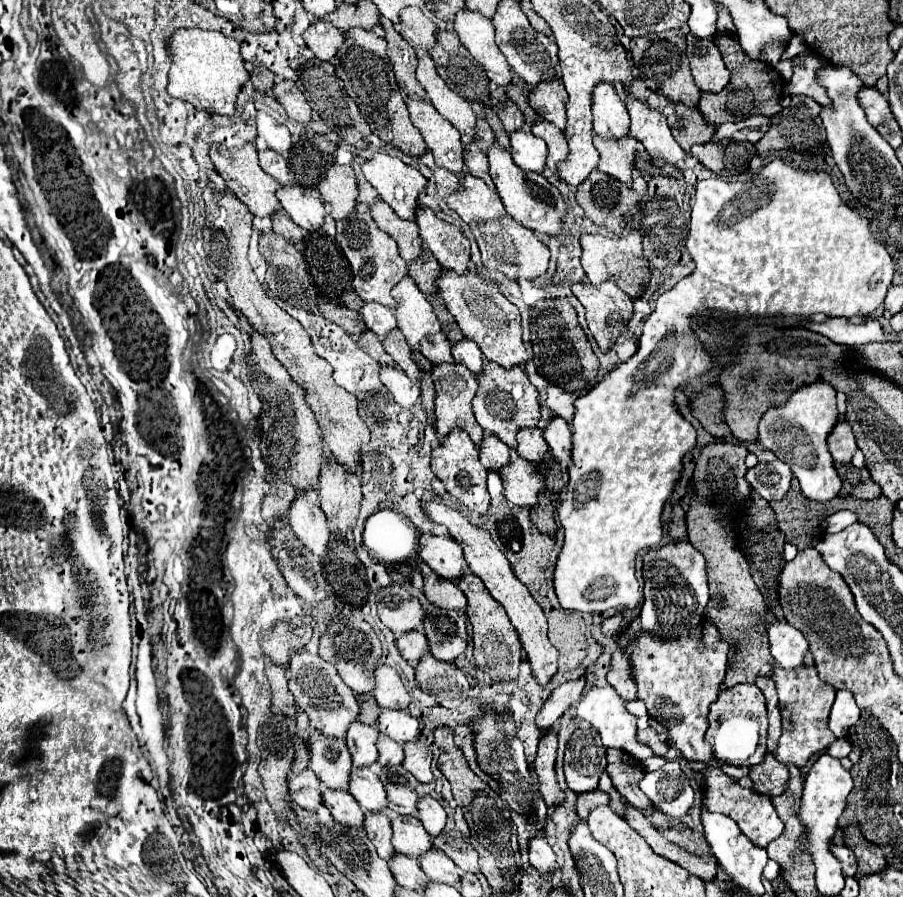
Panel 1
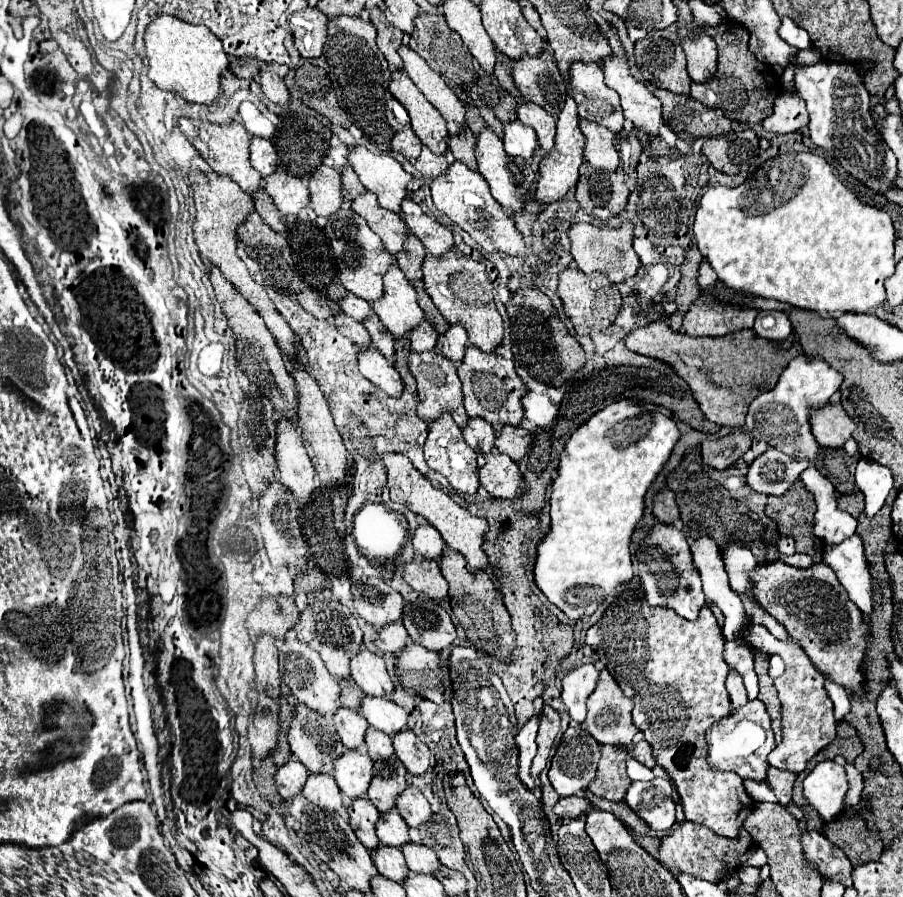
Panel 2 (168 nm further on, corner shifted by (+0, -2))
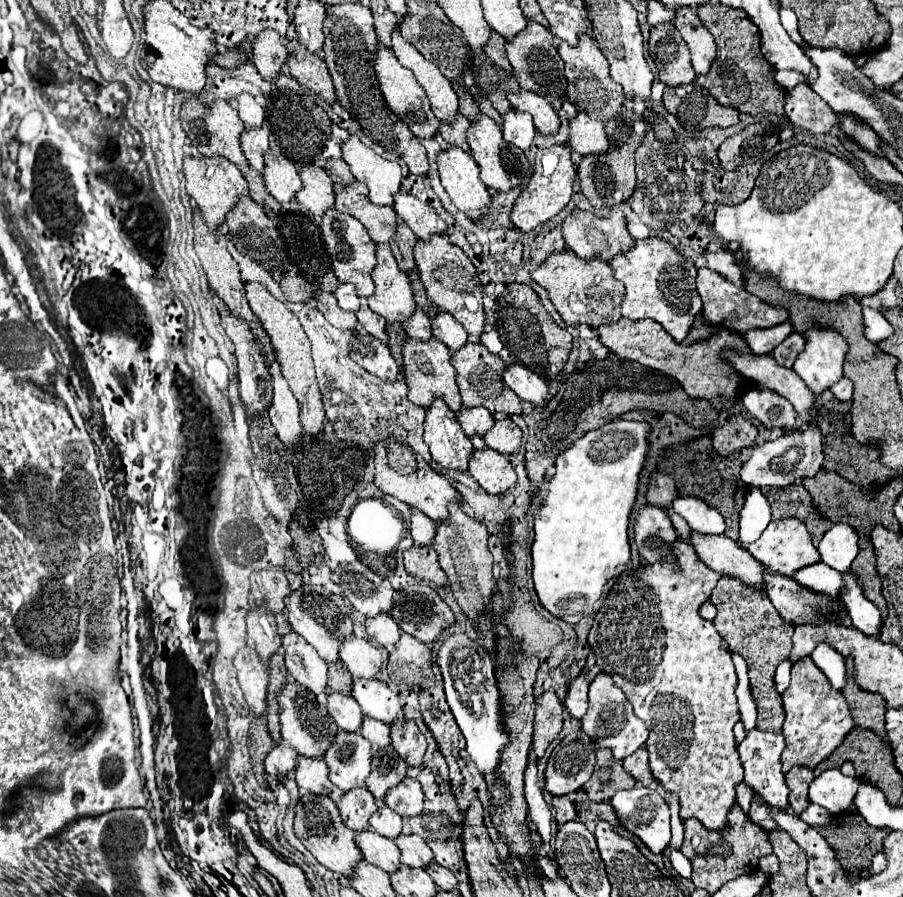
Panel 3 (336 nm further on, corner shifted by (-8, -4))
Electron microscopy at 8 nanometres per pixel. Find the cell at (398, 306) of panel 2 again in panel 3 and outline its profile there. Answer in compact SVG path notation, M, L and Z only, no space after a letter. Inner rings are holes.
M389 244L377 246L377 266L373 272L375 296L367 298L369 308L389 324L405 324L415 314L415 296L411 280L397 266Z

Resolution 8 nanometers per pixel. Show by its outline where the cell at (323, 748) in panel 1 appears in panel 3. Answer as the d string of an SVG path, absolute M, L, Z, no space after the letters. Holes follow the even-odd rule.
M285 684L279 692L279 706L281 706L281 736L283 740L297 750L299 756L305 758L323 758L329 746L335 742L339 732L337 724L331 720L325 706L321 706L313 692L299 684Z

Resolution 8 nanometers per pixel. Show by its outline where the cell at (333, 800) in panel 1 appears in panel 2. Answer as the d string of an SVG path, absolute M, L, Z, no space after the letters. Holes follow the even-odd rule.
M309 774L301 794L309 802L313 802L317 806L323 806L327 810L337 810L337 808L343 806L341 790L335 784L333 776L329 776L329 774Z

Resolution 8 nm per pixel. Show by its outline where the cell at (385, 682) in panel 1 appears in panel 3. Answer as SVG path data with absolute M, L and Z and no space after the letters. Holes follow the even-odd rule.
M351 638L341 646L341 660L353 678L377 678L383 664L383 654L377 646L363 638Z

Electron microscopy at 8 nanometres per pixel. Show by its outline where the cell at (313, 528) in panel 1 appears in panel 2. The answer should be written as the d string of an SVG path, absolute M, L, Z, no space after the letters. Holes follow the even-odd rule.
M279 420L277 424L277 438L275 438L275 462L277 462L277 470L281 476L281 482L293 490L299 498L299 504L307 504L309 498L313 496L313 492L317 490L315 486L315 468L301 444L301 436L297 434L299 428L295 428L295 424L291 424L289 420Z

